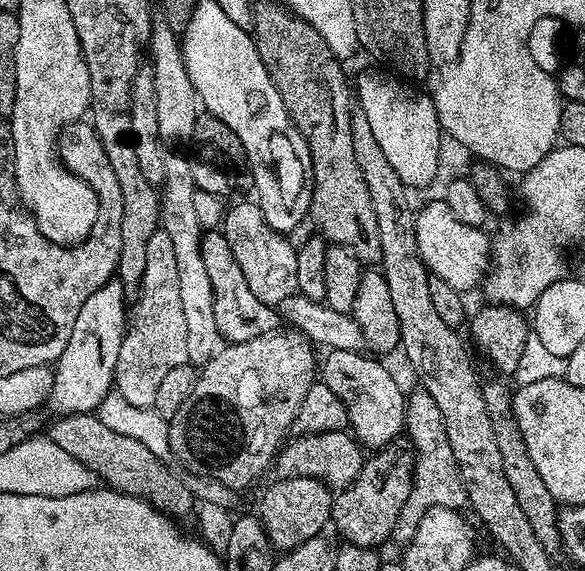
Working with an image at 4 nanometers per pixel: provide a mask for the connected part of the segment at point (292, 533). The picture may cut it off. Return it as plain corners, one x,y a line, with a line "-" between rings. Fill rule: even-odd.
276,478
273,484
264,492
264,497
260,500
258,515
266,534
270,538
272,547
281,553
287,554
293,548
302,546
302,542
310,542
310,538
321,535
325,531
324,527
329,527
332,518
332,501
334,499
333,489
314,478

